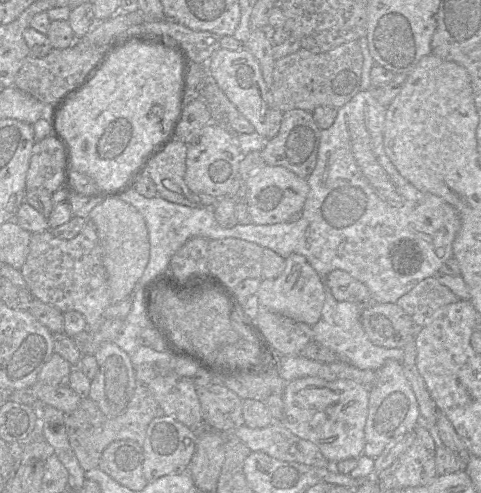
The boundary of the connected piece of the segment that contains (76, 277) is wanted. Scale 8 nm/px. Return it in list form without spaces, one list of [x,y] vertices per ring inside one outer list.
[[[87,220],[82,231],[70,240],[58,239],[50,230],[32,234],[29,252],[20,270],[34,299],[62,313],[80,312],[89,331],[99,330],[103,313],[111,304],[111,291],[102,260],[102,248],[92,222]]]

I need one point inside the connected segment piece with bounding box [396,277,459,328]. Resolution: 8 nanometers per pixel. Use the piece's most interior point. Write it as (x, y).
(428, 296)

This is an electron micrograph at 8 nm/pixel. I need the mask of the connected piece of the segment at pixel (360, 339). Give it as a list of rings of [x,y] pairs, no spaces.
[[[326,286],[325,293],[326,298],[321,318],[312,326],[312,340],[333,351],[340,361],[344,361],[360,370],[378,370],[388,359],[402,362],[403,349],[380,347],[373,344],[369,339],[360,321],[361,311],[365,304],[337,301]]]

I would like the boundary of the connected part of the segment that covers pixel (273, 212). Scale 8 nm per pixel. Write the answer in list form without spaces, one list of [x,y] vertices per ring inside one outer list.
[[[269,165],[261,167],[245,184],[245,200],[252,223],[269,225],[287,222],[292,215],[302,211],[309,189],[307,179],[300,178],[285,167]]]

